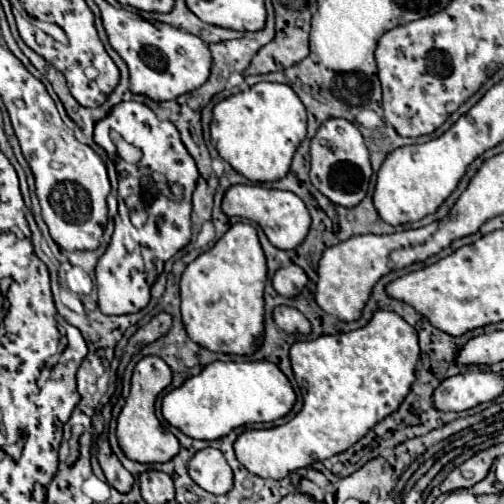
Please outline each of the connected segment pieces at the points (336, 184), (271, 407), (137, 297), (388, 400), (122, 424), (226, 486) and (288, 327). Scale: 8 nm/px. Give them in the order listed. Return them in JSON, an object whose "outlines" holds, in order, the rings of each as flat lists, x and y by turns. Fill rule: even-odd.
{"outlines":[[[340,117,326,119,322,127,316,131,316,135,312,137,310,157,312,157,310,181,332,203,354,207,364,199,368,191,372,167,368,161,368,149,364,145,364,137,354,123,350,123,348,119,340,119]],[[214,361,206,365,198,375,186,379,178,389,172,389,162,399,162,415,164,419,180,429,184,435,192,439,220,439,228,435,232,429,250,425,250,423,270,423,284,417,296,401,296,393,286,379,286,375,278,369,278,365,270,361]],[[120,211,120,215,114,218,114,232,111,237,110,245,106,249,106,253,98,259,96,265,96,287,98,287,98,307,104,315,126,315,126,313,136,313,142,307,148,305,150,301,150,287,154,285,156,277,162,273,164,269,164,261,168,261,180,247,170,247,166,245,166,241,162,243,160,239,160,231,156,231,160,225,156,227,142,227,142,233,130,223,126,211]],[[376,311,368,321,368,325,356,331,320,335,314,341,296,341,290,347,290,361,296,383,304,397,304,407,300,409,300,413,296,413,294,419,290,419,284,425,244,431,234,443,238,461,258,477,282,479,290,471,296,471,314,461,322,461,336,453,342,453,344,449,354,445,360,437,364,437,364,433,368,433,372,425,376,425,378,421,382,421,400,407,414,381,414,369,418,357,420,357,420,347,418,347,416,329,410,327,400,315,392,311]],[[148,355,140,359,138,365,134,367,132,389,118,415,118,431,116,431,118,445,128,459,138,463,164,463,164,461,170,461,180,451,178,439,170,431,164,431,164,427,154,415,154,401,158,393,170,385,170,381,172,381,172,371,160,357]],[[200,449,188,463,190,477,208,493,224,495,232,489,232,469,218,449]],[[288,305,274,307,274,321,286,333,310,333,310,321,294,307]]]}

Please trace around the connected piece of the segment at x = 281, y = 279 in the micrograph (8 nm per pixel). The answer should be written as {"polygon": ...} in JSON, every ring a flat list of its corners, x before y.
{"polygon":[[290,263,286,267,280,267,276,273,274,273,274,279,272,279,272,285,274,289,284,295,284,297,294,297,298,295,304,285,306,285,306,277,304,277,304,269,300,269,298,265]]}

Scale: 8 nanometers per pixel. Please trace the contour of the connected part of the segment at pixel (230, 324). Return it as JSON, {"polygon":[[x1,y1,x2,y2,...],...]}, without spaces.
{"polygon":[[234,223,212,249,198,255,190,265,186,265,180,277,180,309,188,337,208,351,220,351,228,355,252,355,260,347,264,337,264,285,266,259,256,229,250,223]]}

